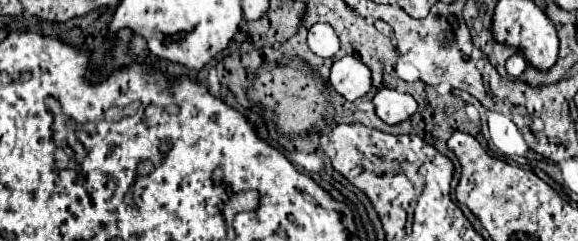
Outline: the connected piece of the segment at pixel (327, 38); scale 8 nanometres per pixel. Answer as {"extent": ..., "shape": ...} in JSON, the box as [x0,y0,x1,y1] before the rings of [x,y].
{"extent":[307,22,339,58],"shape":[[[325,22],[311,26],[307,44],[321,58],[333,58],[339,52],[339,38],[337,38],[333,26],[325,24]]]}

